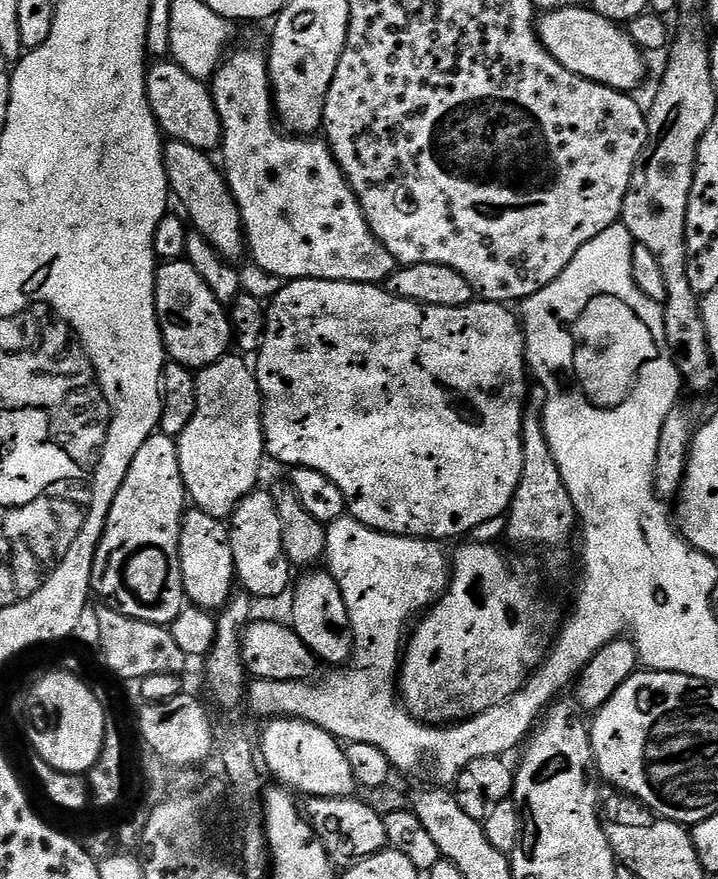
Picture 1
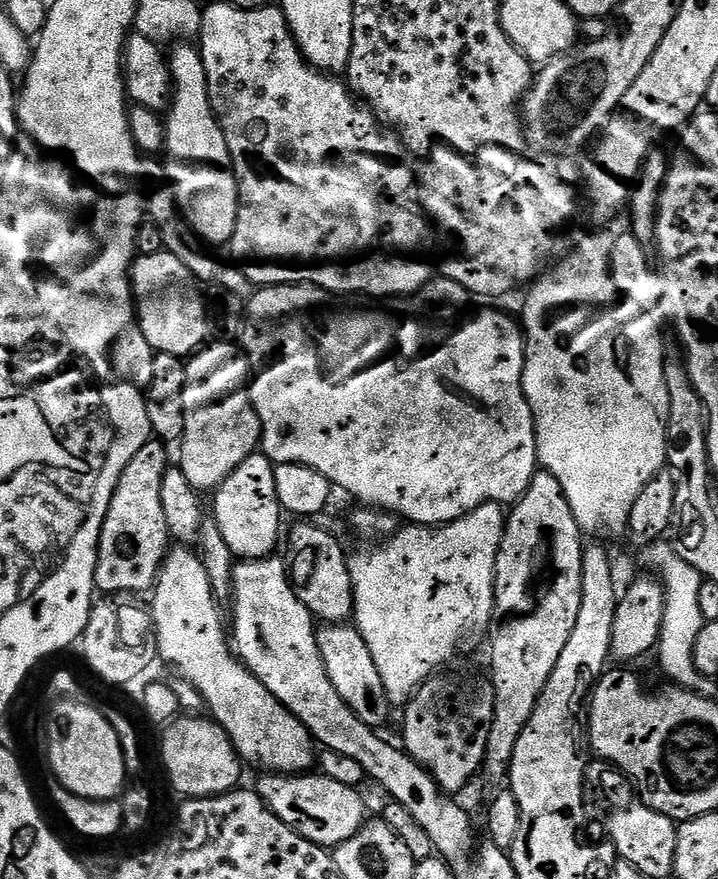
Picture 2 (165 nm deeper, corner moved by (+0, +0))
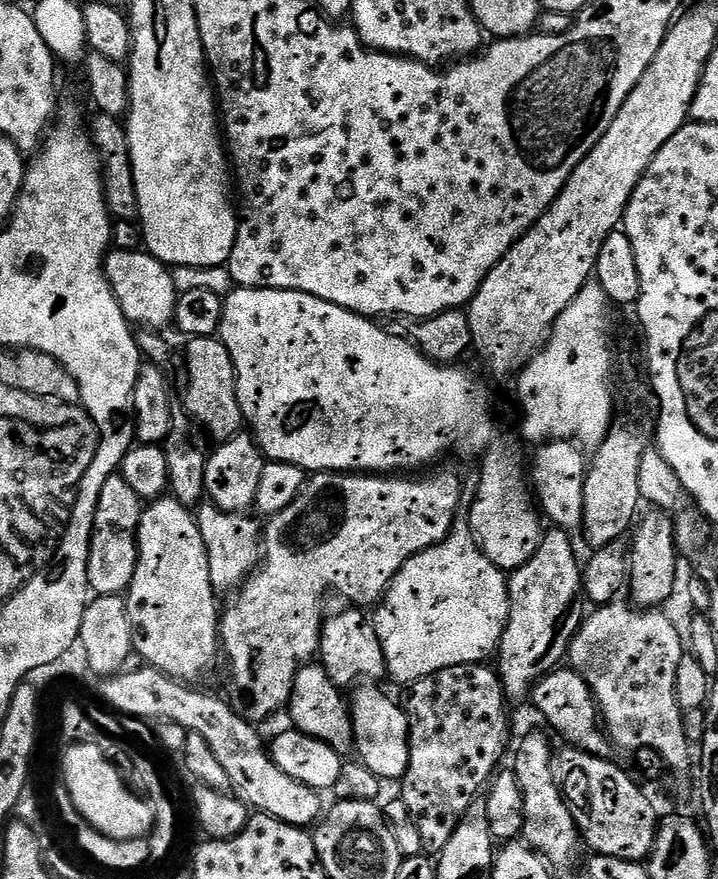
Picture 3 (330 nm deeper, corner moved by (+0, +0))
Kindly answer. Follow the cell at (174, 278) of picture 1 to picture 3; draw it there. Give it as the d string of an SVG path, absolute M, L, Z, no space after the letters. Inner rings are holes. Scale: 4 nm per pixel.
M109 251L104 257L104 277L110 282L114 298L129 324L143 326L148 330L164 330L167 324L169 327L175 321L178 293L174 286L172 268L151 256L148 251Z

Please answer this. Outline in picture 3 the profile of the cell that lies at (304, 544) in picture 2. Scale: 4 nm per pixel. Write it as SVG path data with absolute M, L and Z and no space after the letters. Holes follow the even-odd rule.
M348 606L345 612L336 612L333 616L331 613L320 630L319 655L324 656L322 667L327 670L328 677L341 690L351 689L361 682L379 681L381 679L379 676L383 677L386 672L384 651L382 642L378 638L375 619L364 612L367 611L363 607Z

